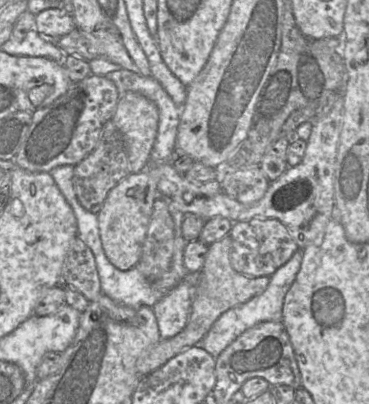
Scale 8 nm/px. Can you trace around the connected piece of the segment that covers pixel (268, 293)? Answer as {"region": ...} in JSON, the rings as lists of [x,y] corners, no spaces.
{"region":[[[298,249],[282,267],[270,276],[268,287],[263,293],[223,313],[196,346],[202,347],[217,358],[227,346],[249,328],[261,322],[281,322],[284,299],[300,270],[301,262],[302,250]]]}

